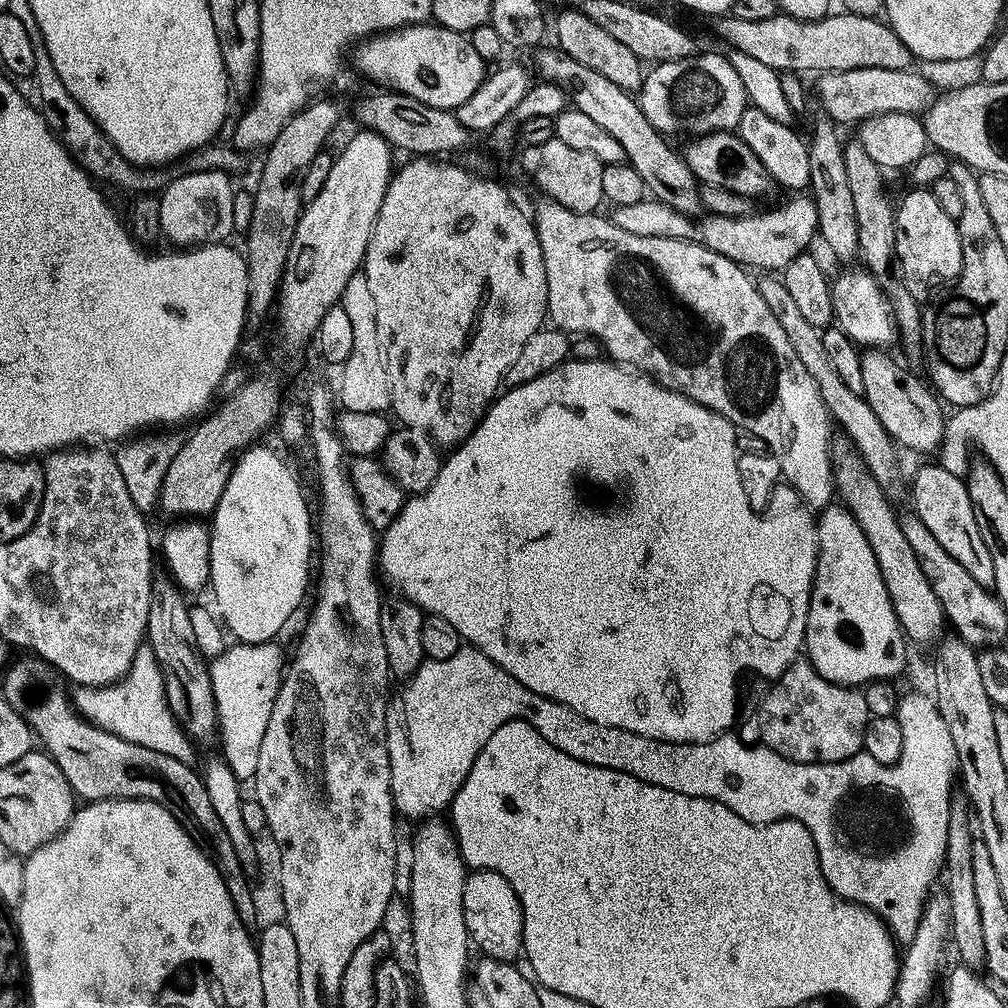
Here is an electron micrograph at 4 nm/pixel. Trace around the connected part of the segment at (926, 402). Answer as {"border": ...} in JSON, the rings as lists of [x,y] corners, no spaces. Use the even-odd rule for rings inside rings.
{"border":[[[868,350],[859,357],[858,384],[864,387],[864,400],[901,449],[935,453],[944,437],[946,423],[942,401],[923,379],[920,381],[910,369],[903,368],[888,355],[890,354],[884,350]]]}

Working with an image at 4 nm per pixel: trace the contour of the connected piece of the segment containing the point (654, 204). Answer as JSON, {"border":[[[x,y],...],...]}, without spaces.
{"border":[[[792,194],[781,208],[773,212],[762,212],[738,218],[726,218],[711,214],[701,215],[693,219],[684,212],[666,206],[661,200],[643,198],[630,205],[618,205],[611,209],[610,219],[622,230],[630,234],[642,234],[654,238],[674,238],[675,240],[691,240],[701,244],[745,269],[765,268],[768,274],[776,274],[783,270],[794,258],[807,253],[808,243],[818,236],[818,210],[816,203],[808,194]]]}

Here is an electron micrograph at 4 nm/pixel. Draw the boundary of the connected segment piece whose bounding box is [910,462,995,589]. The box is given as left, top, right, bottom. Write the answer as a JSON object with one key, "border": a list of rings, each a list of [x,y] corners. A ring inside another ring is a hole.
{"border":[[[938,462],[924,464],[910,480],[911,511],[930,529],[930,534],[938,538],[938,542],[964,569],[986,589],[995,585],[994,561],[990,559],[990,550],[986,550],[986,542],[982,542],[982,530],[978,530],[978,521],[974,518],[974,506],[970,502],[967,483],[961,477],[950,474]]]}

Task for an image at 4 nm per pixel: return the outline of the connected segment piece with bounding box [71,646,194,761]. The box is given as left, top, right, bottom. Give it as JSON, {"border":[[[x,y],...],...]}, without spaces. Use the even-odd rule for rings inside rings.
{"border":[[[142,646],[136,651],[130,670],[121,680],[108,685],[107,688],[80,686],[75,691],[71,693],[71,697],[77,712],[102,730],[118,734],[118,738],[126,738],[126,742],[138,742],[138,746],[150,746],[150,750],[170,754],[170,758],[186,761],[193,759],[193,741],[188,738],[185,729],[168,708],[164,676],[148,646]]]}

